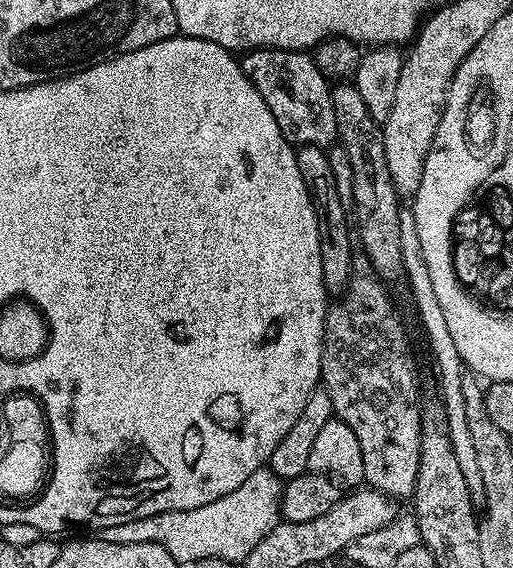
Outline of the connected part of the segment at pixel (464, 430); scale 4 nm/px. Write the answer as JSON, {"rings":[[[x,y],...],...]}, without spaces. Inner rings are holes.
{"rings":[[[410,206],[403,207],[400,211],[400,250],[404,278],[406,282],[410,282],[410,292],[414,295],[414,308],[418,311],[423,330],[426,331],[426,340],[430,343],[431,354],[434,355],[434,364],[438,367],[438,384],[442,387],[440,407],[446,414],[446,433],[450,436],[450,445],[456,454],[456,462],[460,462],[460,470],[464,470],[464,482],[468,482],[468,490],[475,502],[478,502],[485,494],[484,477],[480,472],[479,459],[476,458],[471,431],[468,430],[468,419],[464,412],[464,393],[461,390],[468,369],[462,363],[460,350],[456,350],[456,342],[452,342],[452,334],[448,334],[448,326],[444,326],[444,314],[440,314],[440,302],[436,302],[432,294],[432,282],[428,279],[424,254],[420,250],[420,237],[416,234],[416,218],[413,207]]]}

